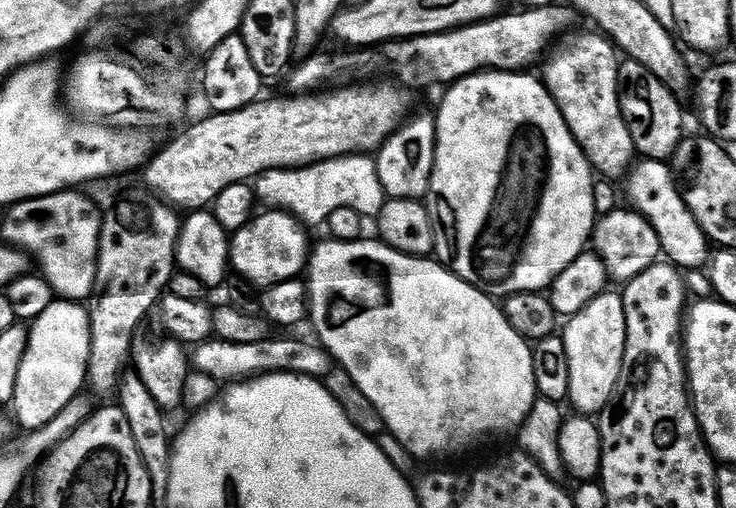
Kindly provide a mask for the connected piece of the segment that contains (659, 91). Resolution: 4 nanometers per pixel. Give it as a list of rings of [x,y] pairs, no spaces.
[[[645,70],[644,74],[618,74],[618,78],[622,78],[622,118],[630,130],[630,138],[634,138],[637,153],[649,160],[667,161],[676,153],[677,146],[686,136],[681,101],[662,82],[658,82],[650,70]]]

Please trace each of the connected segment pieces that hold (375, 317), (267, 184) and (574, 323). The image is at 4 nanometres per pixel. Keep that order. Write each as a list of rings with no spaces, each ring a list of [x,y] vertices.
[[[361,238],[358,240],[325,239],[325,244],[315,245],[306,265],[306,299],[310,305],[310,324],[316,327],[320,335],[319,343],[326,349],[328,355],[341,368],[345,368],[354,378],[358,390],[374,402],[378,414],[384,419],[384,427],[417,461],[436,460],[439,456],[460,456],[471,448],[479,446],[483,440],[491,436],[504,436],[507,432],[515,433],[526,422],[530,410],[536,404],[538,393],[534,378],[532,362],[533,345],[524,337],[519,336],[510,326],[504,316],[504,309],[493,297],[479,292],[470,286],[463,278],[457,276],[451,267],[443,268],[435,264],[432,258],[422,256],[407,256],[394,250],[379,239]]]
[[[340,156],[336,160],[318,160],[302,168],[272,168],[254,181],[256,199],[261,205],[295,216],[301,225],[323,225],[334,210],[349,208],[365,218],[379,216],[385,197],[378,183],[375,159]]]
[[[606,290],[590,306],[586,306],[576,316],[567,321],[562,328],[564,350],[568,363],[569,386],[567,403],[576,407],[577,413],[589,418],[595,417],[606,405],[614,400],[620,383],[620,371],[624,365],[624,347],[626,346],[626,316],[624,297],[619,291]]]

